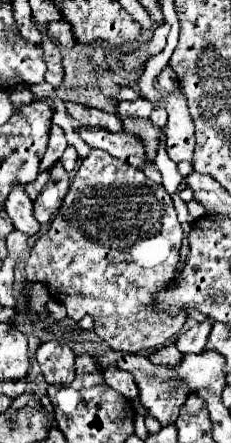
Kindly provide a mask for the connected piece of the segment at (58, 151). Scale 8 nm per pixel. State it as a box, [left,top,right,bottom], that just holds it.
[39,125,67,171]

